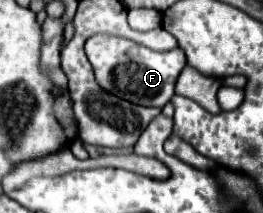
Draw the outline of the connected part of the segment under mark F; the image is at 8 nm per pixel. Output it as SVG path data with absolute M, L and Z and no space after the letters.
M96 34L86 40L86 56L94 68L96 82L102 90L116 94L132 104L140 106L158 106L162 108L174 96L174 84L182 66L186 64L186 54L182 48L168 52L154 52L146 46L140 46L128 38Z

